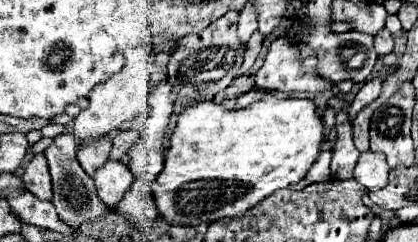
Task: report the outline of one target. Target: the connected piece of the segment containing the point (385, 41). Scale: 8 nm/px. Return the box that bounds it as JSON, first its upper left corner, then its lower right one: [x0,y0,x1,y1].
[375,27,393,57]

